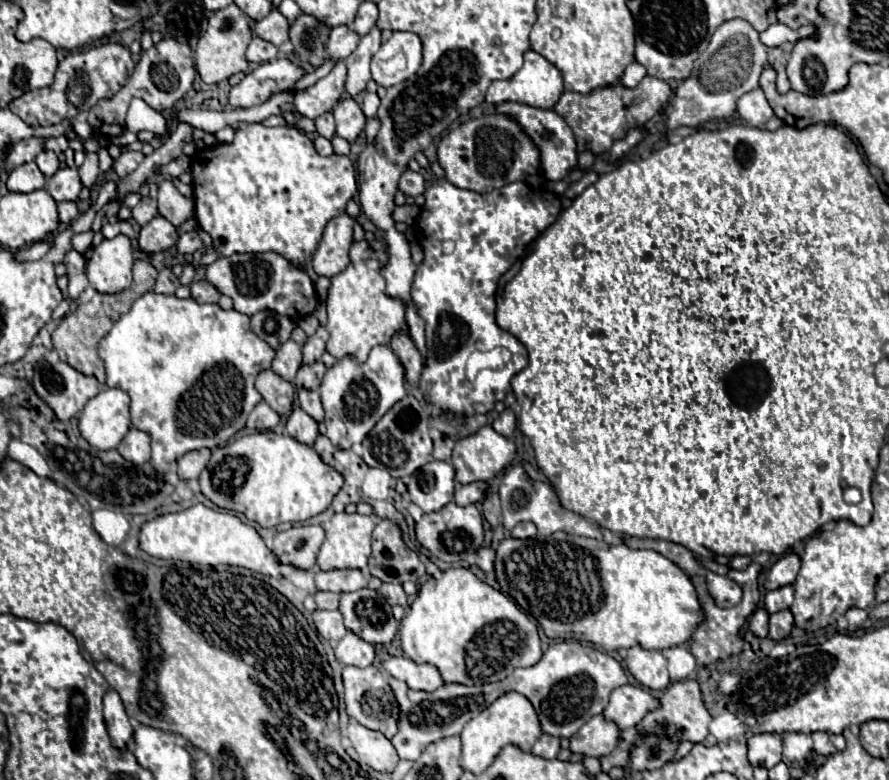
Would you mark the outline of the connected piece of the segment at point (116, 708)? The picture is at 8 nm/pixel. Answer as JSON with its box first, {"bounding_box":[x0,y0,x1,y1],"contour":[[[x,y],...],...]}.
{"bounding_box":[104,691,134,749],"contour":[[[108,691],[104,695],[104,721],[106,721],[106,729],[112,745],[118,749],[128,749],[132,743],[134,729],[130,725],[126,709],[116,691]]]}

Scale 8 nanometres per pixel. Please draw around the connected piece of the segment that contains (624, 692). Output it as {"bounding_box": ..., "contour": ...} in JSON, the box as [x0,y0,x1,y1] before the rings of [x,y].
{"bounding_box":[602,685,660,731],"contour":[[[622,685],[612,691],[610,703],[602,715],[624,731],[628,727],[636,727],[646,717],[646,713],[656,709],[656,705],[660,705],[660,701],[642,687]]]}

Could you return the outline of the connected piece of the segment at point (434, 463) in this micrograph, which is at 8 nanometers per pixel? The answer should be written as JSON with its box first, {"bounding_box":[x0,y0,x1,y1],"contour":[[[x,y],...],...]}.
{"bounding_box":[406,459,456,513],"contour":[[[440,459],[428,461],[406,479],[410,499],[426,513],[442,509],[454,499],[456,469]]]}

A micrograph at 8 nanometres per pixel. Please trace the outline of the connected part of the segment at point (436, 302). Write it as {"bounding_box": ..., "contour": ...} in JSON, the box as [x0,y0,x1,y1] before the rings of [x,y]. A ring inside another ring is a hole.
{"bounding_box":[412,179,560,415],"contour":[[[446,179],[428,187],[424,197],[426,203],[418,219],[418,235],[420,245],[424,249],[424,261],[418,265],[412,281],[412,301],[418,305],[418,311],[426,321],[426,345],[428,345],[428,357],[420,377],[420,389],[424,393],[424,399],[432,401],[434,413],[438,409],[448,409],[456,415],[488,413],[490,409],[494,409],[494,403],[502,401],[504,395],[510,391],[510,375],[522,371],[528,365],[528,351],[522,345],[522,341],[496,325],[494,311],[496,311],[498,279],[514,265],[518,257],[524,255],[526,247],[558,217],[560,197],[558,205],[548,203],[542,195],[534,193],[522,181],[494,189],[492,193],[474,193],[456,187]],[[494,347],[504,347],[512,353],[508,375],[500,379],[482,379],[474,383],[468,381],[466,361],[470,353],[476,349],[488,351]]]}

